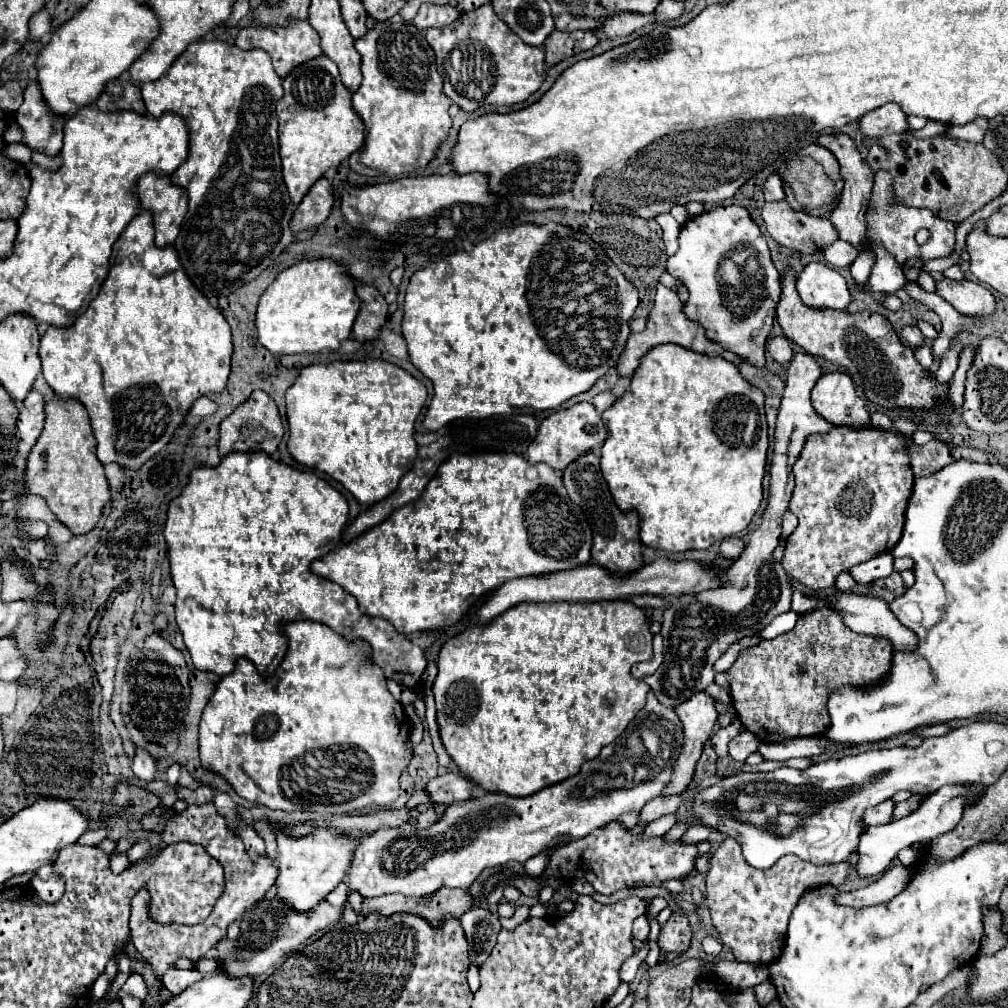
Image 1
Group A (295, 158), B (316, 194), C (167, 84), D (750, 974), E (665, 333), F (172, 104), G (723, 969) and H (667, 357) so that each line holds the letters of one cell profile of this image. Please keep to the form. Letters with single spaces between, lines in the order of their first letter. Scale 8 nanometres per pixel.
A
B
C F
D G
E
H

